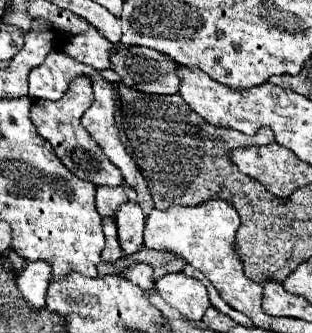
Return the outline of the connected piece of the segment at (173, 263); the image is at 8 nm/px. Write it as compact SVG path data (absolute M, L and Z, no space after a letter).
M143 248L143 250L139 250L133 258L121 258L121 260L115 264L115 268L117 268L119 272L123 272L127 266L133 266L133 264L139 264L139 262L153 266L153 282L159 280L161 276L169 274L169 272L181 272L183 266L185 266L185 260L175 258L173 254L165 254L165 252L161 252L161 250Z

